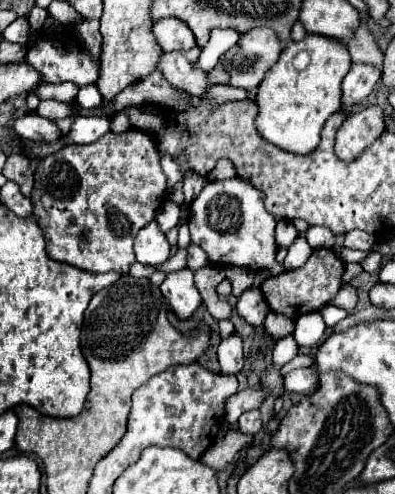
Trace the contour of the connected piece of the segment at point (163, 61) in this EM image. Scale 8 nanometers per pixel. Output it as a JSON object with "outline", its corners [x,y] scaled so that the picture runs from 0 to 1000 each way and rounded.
{"outline":[[[486,97],[471,105],[451,101],[410,109],[400,126],[400,138],[415,146],[420,162],[441,178],[476,186],[486,198],[501,198],[537,178],[537,170],[527,166],[527,150],[501,138],[501,113],[506,97]]]}

